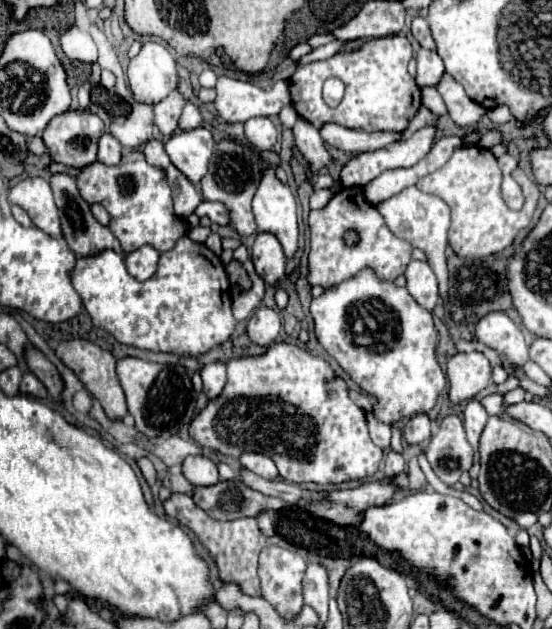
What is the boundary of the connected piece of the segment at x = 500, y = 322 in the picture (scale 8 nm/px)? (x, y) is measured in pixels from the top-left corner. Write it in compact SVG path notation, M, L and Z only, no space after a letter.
M494 312L480 318L476 324L476 338L516 364L524 364L528 360L524 334L504 312Z

